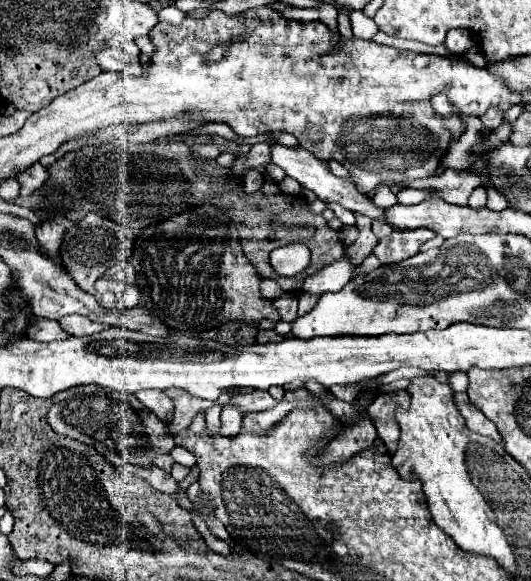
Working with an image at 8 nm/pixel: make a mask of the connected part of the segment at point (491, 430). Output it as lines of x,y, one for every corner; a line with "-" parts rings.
456,393
456,405
458,405
462,417
466,419
466,425
468,425
470,431
474,431
478,435
484,435
484,437
492,437
494,441
498,441
502,445
502,437
500,437
496,425
480,409
476,409
470,403
468,393

